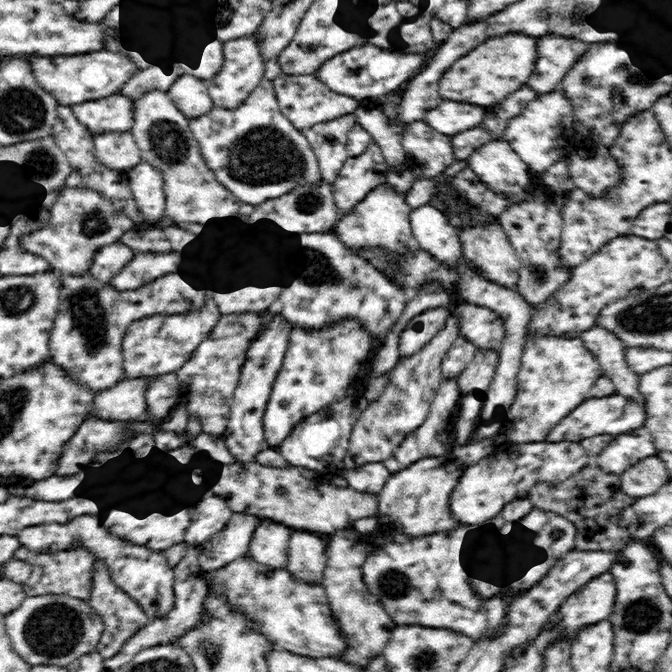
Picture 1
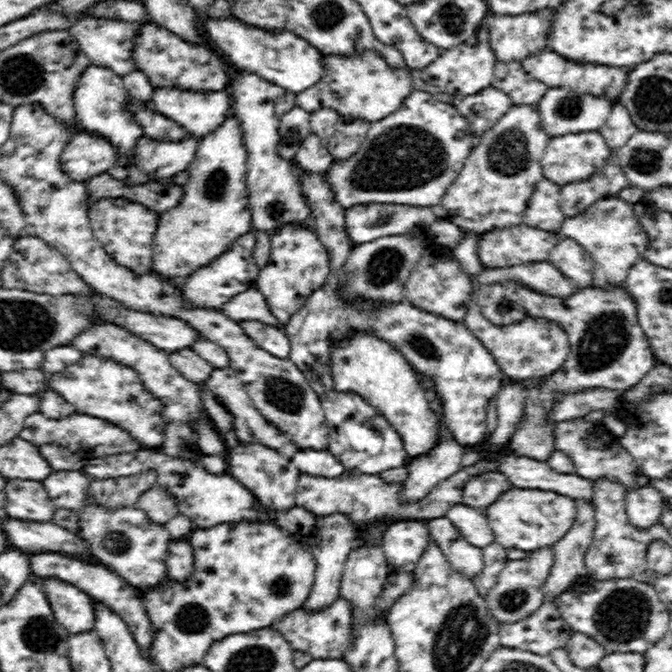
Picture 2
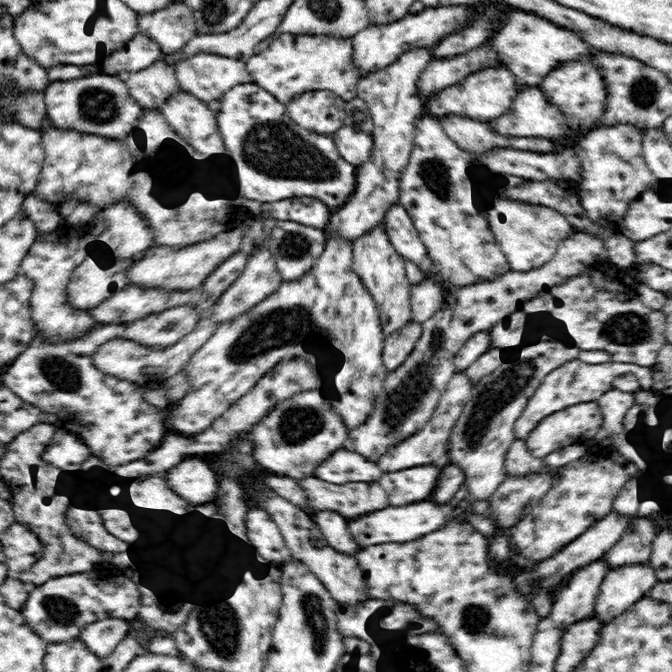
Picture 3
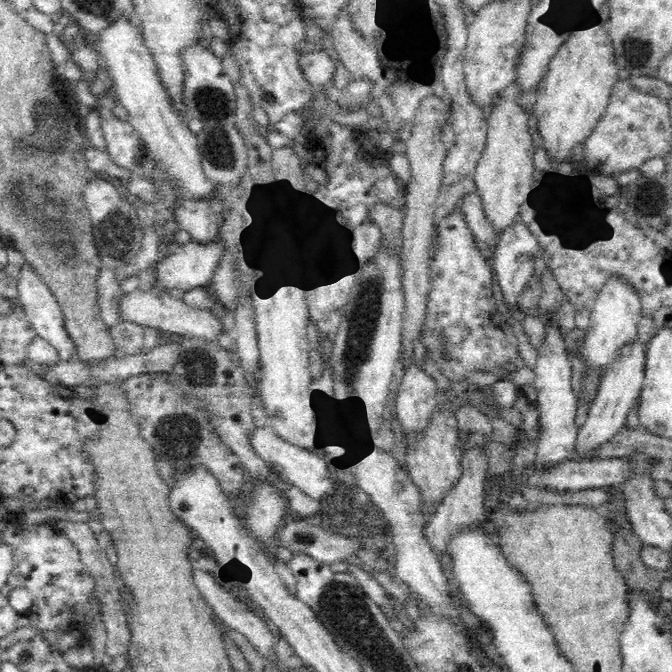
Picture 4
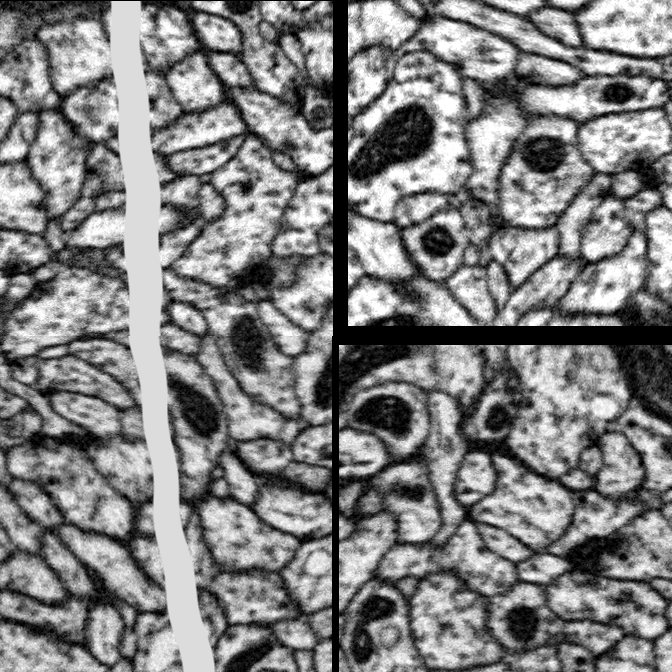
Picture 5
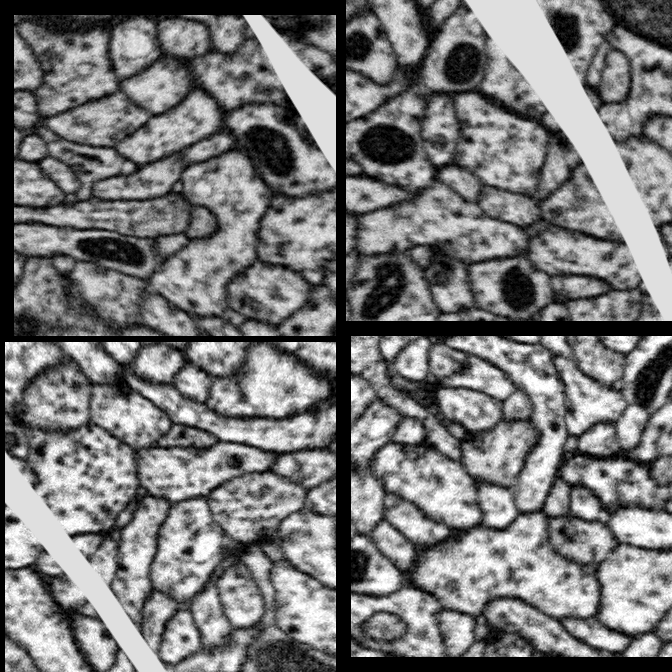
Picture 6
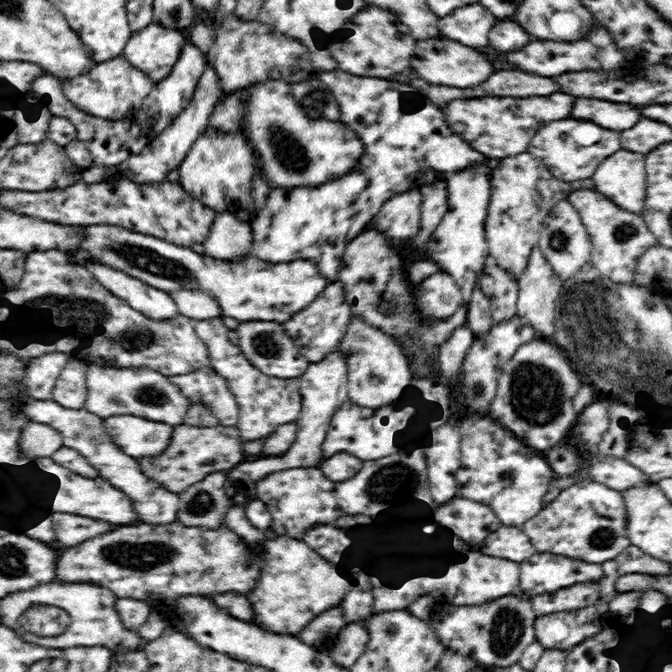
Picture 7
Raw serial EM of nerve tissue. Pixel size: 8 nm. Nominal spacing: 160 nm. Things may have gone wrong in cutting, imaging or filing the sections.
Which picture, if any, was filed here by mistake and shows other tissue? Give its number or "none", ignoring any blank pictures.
4

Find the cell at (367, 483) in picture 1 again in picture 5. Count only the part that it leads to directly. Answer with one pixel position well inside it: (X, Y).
(315, 446)

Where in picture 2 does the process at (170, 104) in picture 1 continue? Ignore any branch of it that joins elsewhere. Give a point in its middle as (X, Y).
(502, 172)

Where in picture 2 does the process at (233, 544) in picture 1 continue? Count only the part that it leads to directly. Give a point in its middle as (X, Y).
(467, 559)

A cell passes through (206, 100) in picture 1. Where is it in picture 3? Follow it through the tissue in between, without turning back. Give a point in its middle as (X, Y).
(189, 117)

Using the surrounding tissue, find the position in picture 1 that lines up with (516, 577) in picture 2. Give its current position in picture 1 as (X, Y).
(156, 582)

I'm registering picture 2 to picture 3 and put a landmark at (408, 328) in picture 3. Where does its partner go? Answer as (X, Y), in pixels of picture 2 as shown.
(265, 321)

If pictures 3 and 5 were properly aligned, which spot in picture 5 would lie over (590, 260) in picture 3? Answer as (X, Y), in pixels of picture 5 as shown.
(65, 261)

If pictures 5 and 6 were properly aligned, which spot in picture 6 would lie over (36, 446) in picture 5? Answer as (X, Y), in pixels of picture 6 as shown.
(408, 451)

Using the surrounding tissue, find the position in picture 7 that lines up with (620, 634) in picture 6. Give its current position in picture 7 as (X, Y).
(288, 626)

